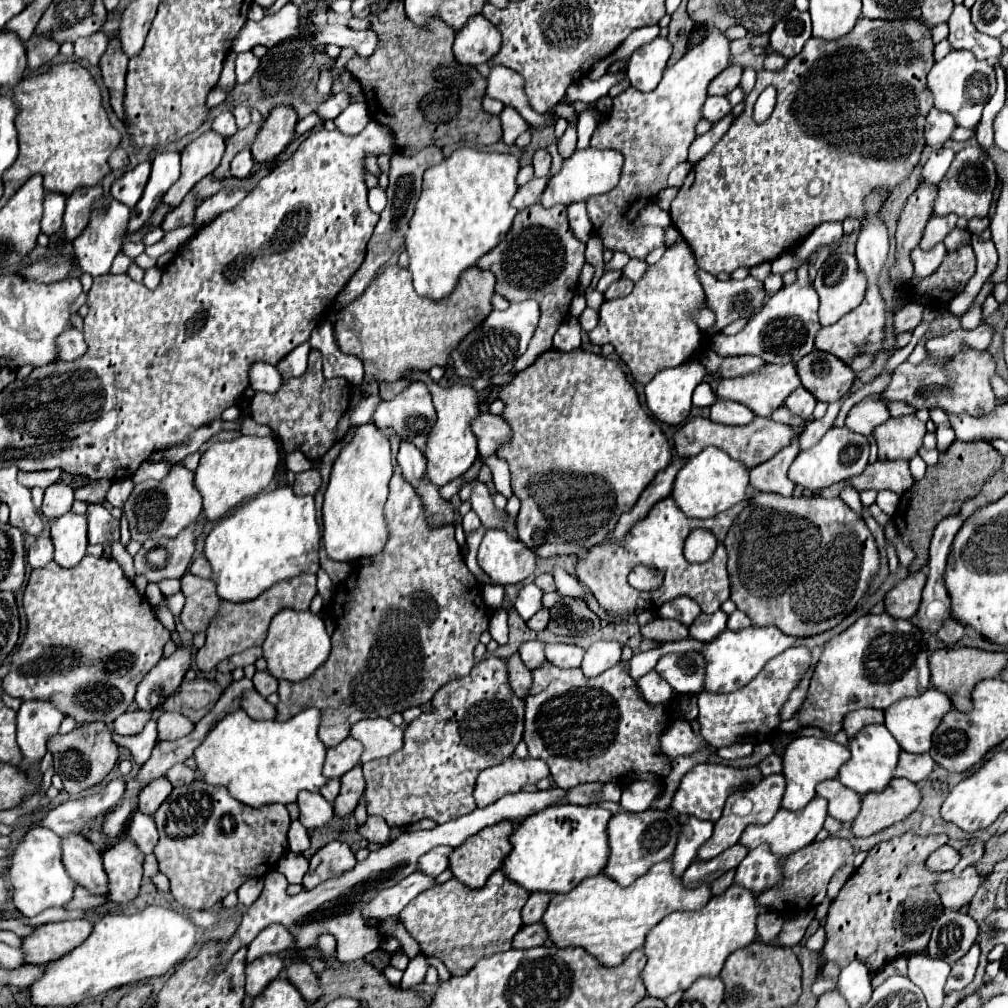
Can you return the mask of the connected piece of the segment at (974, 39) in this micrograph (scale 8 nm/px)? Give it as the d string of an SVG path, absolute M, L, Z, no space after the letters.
M955 5L947 25L949 25L949 41L953 49L967 49L971 51L977 59L985 59L989 63L997 63L999 55L1003 53L1003 45L997 37L983 35L975 29L971 23L971 17L965 5Z

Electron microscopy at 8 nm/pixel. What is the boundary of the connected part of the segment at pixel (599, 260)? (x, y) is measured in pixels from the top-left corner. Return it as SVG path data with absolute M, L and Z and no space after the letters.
M593 235L589 241L587 241L587 251L585 251L585 259L587 259L587 263L591 263L591 265L595 265L595 277L593 277L591 284L589 286L590 289L596 289L598 280L603 275L603 241L601 241L601 237L599 235Z

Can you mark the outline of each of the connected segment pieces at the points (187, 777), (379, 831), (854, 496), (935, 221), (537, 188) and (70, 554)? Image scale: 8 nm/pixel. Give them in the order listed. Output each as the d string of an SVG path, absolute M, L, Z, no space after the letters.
M179 763L167 771L167 779L173 783L173 787L183 787L183 785L189 785L195 781L195 771L189 769L187 765Z
M367 817L367 823L357 829L369 843L387 845L389 843L389 827L381 817Z
M847 487L847 491L841 491L841 499L843 499L853 511L857 511L857 515L863 515L863 505L861 505L861 501L859 501L859 493L855 493L855 491L851 491L851 489Z
M933 215L931 217L931 223L927 225L927 231L923 233L923 239L919 243L919 247L923 251L929 251L933 249L937 243L943 243L945 237L955 229L955 223L957 223L957 215L947 215L947 217L937 217Z
M537 177L531 179L527 185L517 189L517 195L513 197L513 207L521 211L529 205L535 205L541 199L545 187L547 187L547 179L537 179Z
M69 511L51 523L55 561L61 567L75 567L87 549L87 517Z

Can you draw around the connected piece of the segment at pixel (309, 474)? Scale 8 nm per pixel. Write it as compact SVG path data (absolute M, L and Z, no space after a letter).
M309 469L297 475L295 483L293 483L293 491L295 495L315 495L321 487L321 473L319 469Z

